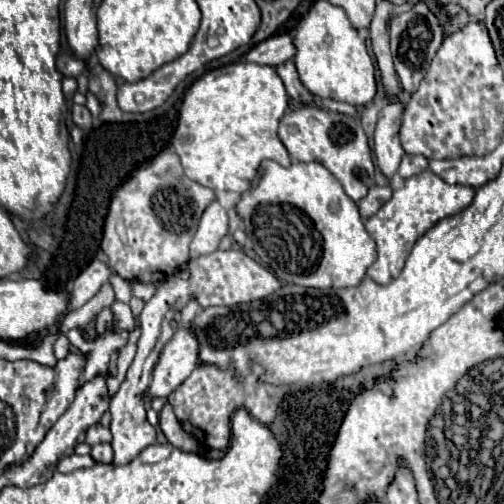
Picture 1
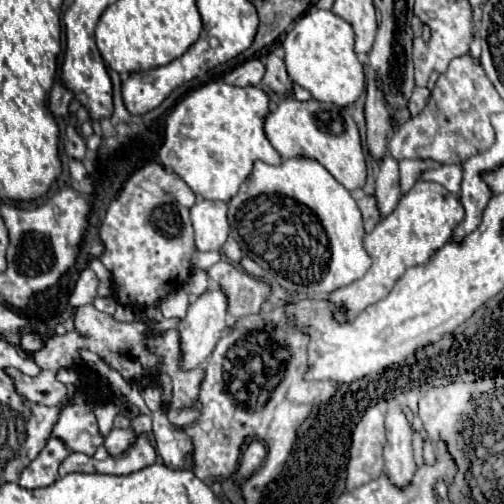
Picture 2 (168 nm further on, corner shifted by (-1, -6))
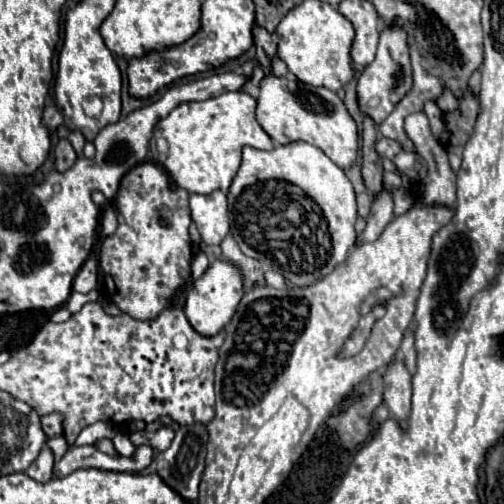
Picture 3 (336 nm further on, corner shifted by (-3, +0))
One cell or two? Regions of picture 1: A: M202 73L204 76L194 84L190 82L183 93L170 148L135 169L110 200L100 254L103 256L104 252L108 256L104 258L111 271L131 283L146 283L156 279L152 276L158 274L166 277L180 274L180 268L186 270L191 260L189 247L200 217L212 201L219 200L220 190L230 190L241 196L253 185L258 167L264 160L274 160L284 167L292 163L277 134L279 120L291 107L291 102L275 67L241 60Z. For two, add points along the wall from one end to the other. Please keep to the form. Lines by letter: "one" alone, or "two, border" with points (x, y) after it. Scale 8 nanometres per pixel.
A: two, border (170, 148), (179, 159), (183, 172), (187, 177), (218, 192)

